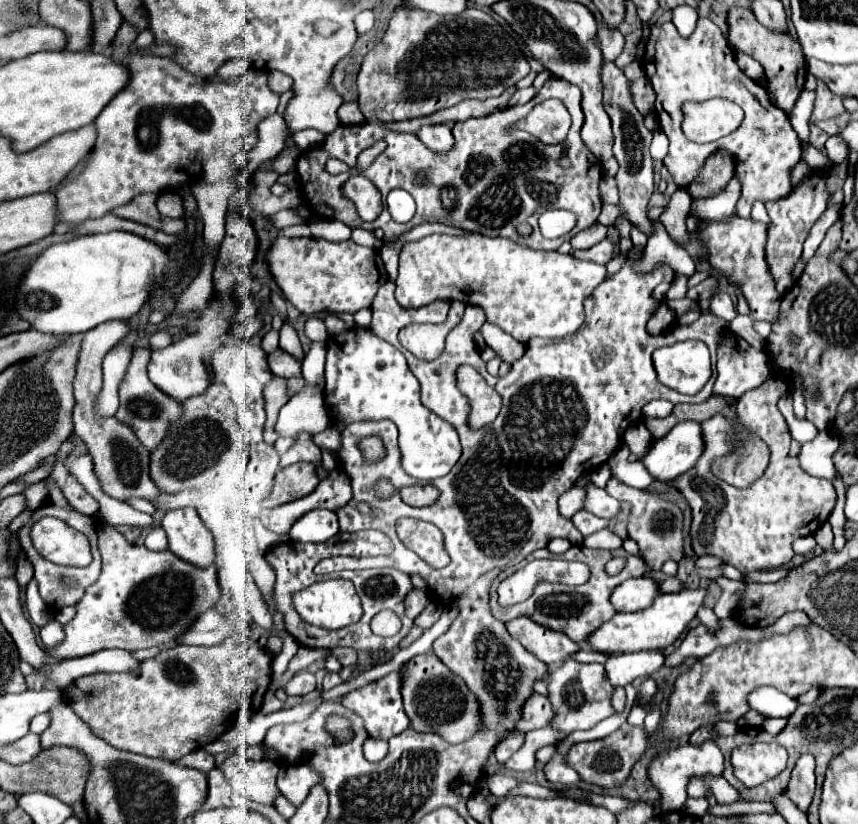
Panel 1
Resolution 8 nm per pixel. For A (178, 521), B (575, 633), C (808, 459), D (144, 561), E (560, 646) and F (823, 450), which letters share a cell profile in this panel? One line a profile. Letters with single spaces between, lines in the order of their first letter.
A
B
C F
D
E

